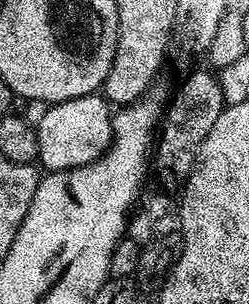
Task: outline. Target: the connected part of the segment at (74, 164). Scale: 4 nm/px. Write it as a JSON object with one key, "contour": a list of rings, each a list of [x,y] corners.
{"contour":[[[103,96],[75,97],[49,104],[42,121],[34,126],[38,139],[38,161],[45,170],[77,169],[104,156],[112,142],[113,110]]]}

